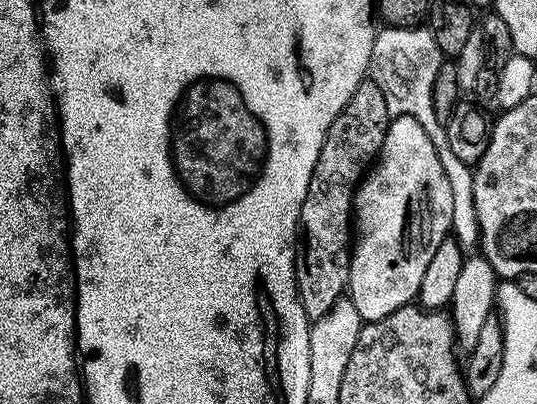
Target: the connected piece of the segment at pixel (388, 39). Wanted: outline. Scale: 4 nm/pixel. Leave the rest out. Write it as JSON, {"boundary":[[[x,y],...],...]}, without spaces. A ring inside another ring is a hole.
{"boundary":[[[387,25],[375,34],[369,71],[372,78],[384,88],[385,103],[388,104],[391,117],[393,119],[396,117],[415,118],[421,127],[425,128],[441,162],[441,169],[449,180],[450,191],[457,200],[458,208],[471,211],[475,208],[473,203],[474,172],[469,165],[462,163],[461,159],[453,154],[446,124],[437,119],[433,110],[433,82],[444,60],[445,56],[439,49],[430,28],[415,26],[407,29]],[[454,172],[459,173],[459,177]]]}

